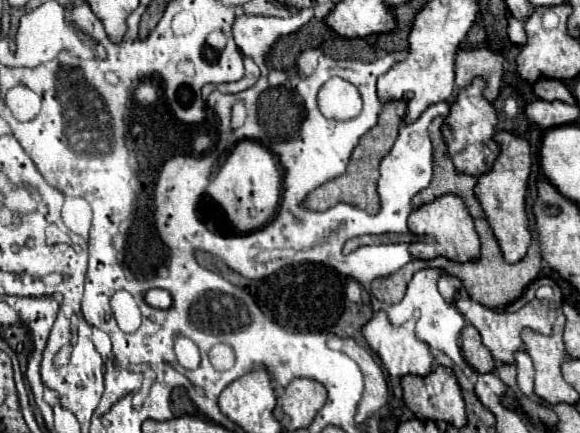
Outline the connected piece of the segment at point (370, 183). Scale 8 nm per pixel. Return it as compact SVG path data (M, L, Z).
M407 98L401 100L389 100L381 114L379 114L379 122L373 130L369 130L361 142L357 144L357 148L351 154L349 166L345 170L345 174L325 182L323 186L319 186L317 190L313 190L307 200L305 200L305 208L309 210L327 210L339 202L347 202L353 204L369 214L377 214L379 212L379 194L377 194L377 180L379 180L379 162L391 152L391 146L395 144L395 138L401 130L401 126L405 124L403 118L407 114Z

